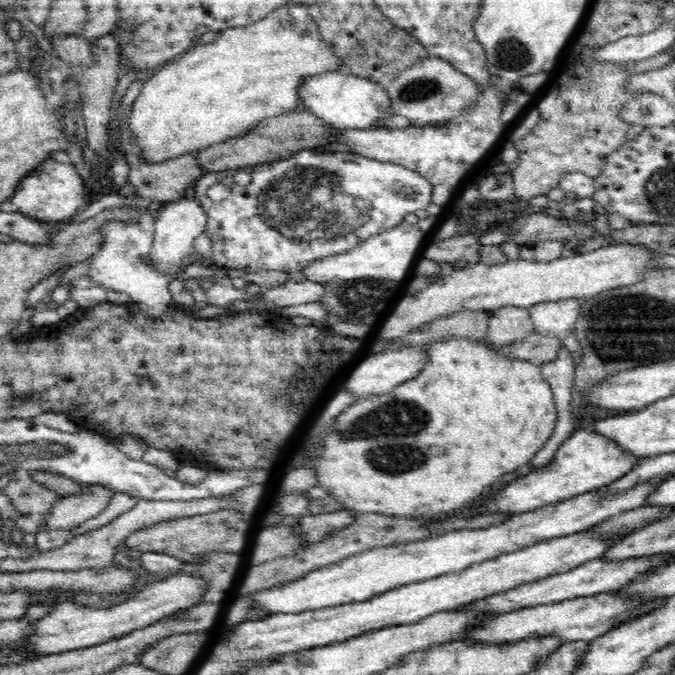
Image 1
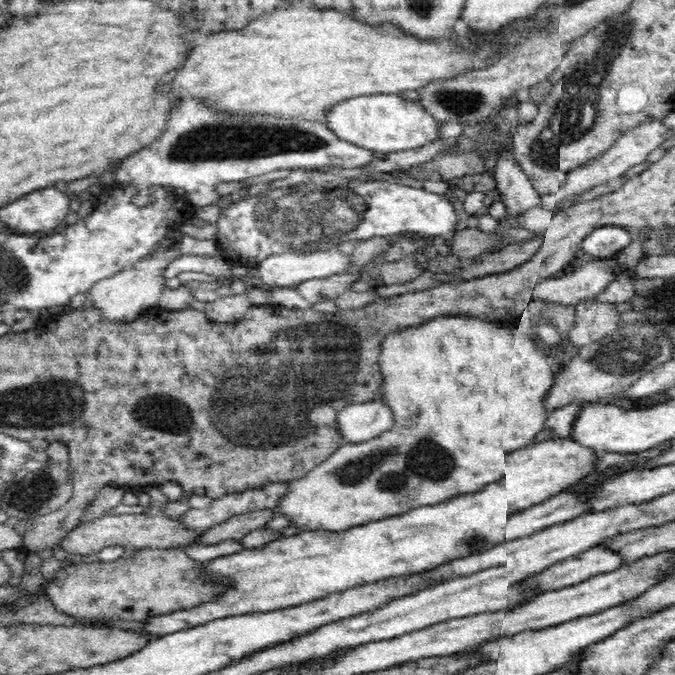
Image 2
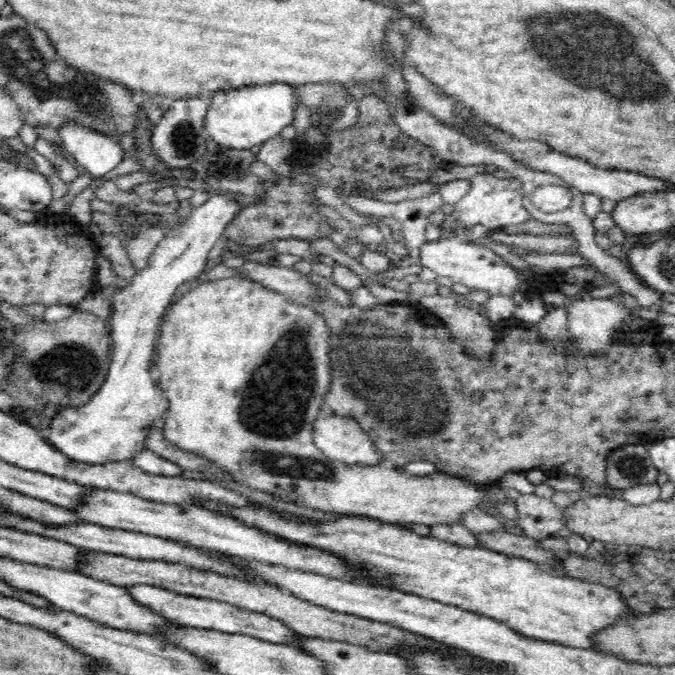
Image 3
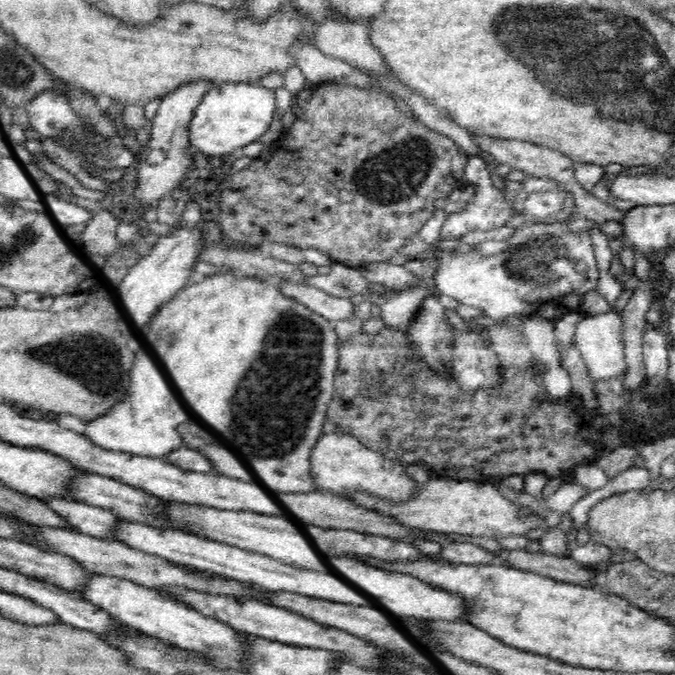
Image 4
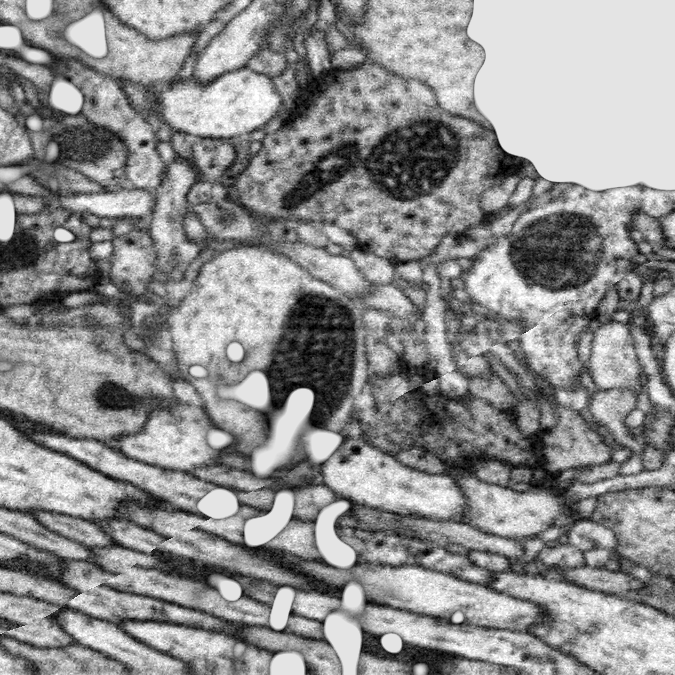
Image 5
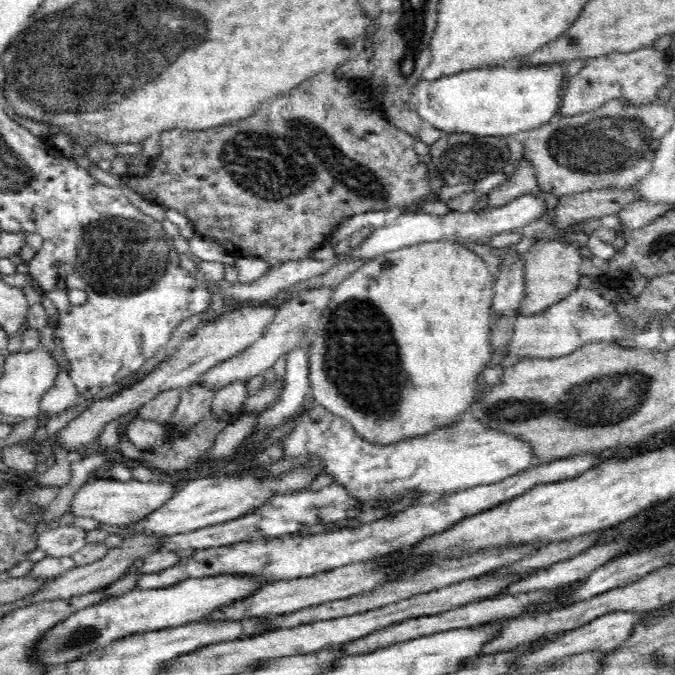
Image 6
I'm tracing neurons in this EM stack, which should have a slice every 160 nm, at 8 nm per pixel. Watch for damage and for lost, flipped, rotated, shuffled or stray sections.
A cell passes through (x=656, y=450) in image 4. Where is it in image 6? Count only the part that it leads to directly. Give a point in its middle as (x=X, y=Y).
(x=61, y=397)

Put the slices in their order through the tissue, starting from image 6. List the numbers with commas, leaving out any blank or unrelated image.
6, 5, 4, 3, 2, 1

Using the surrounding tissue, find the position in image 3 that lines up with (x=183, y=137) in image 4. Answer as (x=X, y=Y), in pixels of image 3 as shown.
(x=192, y=130)

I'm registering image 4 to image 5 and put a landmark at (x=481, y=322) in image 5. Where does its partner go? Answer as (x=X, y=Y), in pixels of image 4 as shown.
(x=463, y=334)

